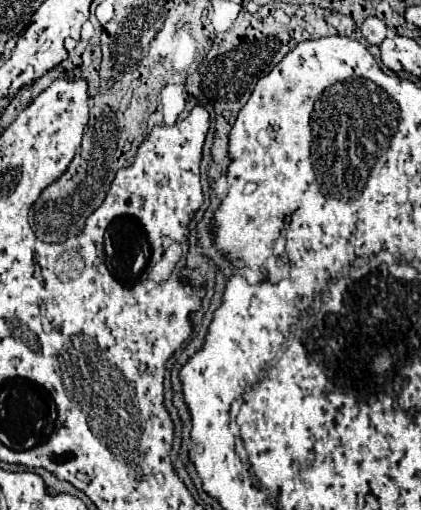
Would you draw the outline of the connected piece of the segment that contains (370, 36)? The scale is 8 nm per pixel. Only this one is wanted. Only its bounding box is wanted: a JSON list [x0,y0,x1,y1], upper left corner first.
[361,17,387,45]

